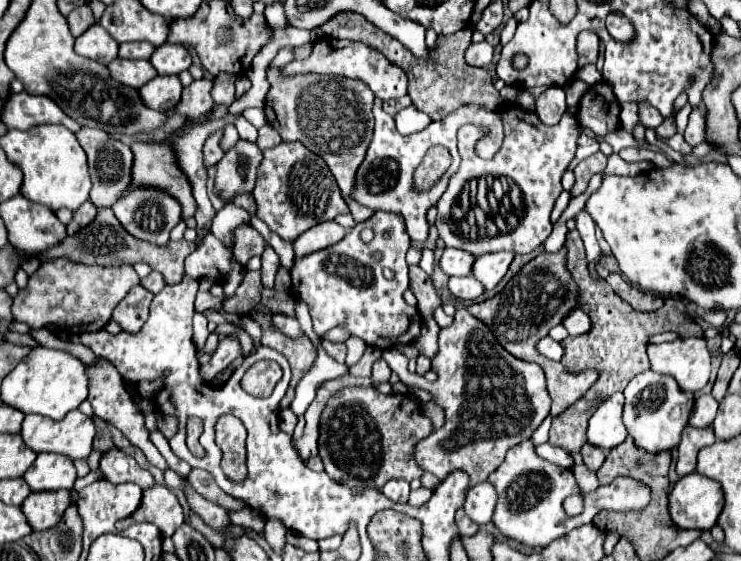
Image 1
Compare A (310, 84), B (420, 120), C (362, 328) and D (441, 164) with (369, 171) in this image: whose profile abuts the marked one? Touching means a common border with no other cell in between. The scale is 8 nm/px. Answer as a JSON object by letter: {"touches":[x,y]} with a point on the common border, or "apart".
{"A":{"touches":[363,159]},"B":{"touches":[407,134]},"C":{"touches":[400,215]},"D":{"touches":[422,160]}}

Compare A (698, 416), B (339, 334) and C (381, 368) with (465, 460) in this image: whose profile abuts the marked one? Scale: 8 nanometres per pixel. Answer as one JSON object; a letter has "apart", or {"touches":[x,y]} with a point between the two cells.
{"A":"apart","B":"apart","C":{"touches":[387,363]}}

